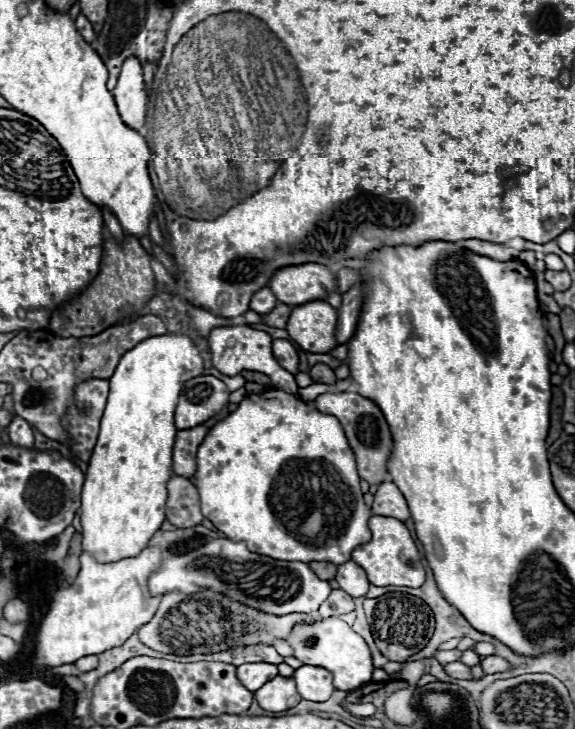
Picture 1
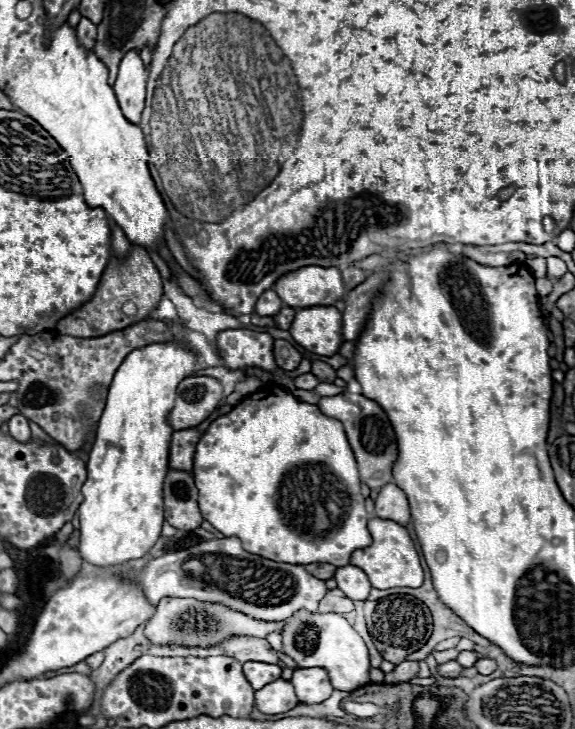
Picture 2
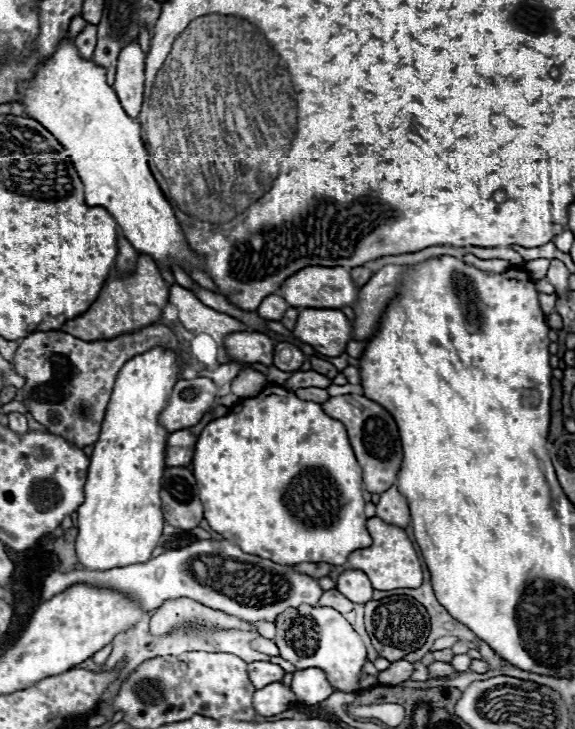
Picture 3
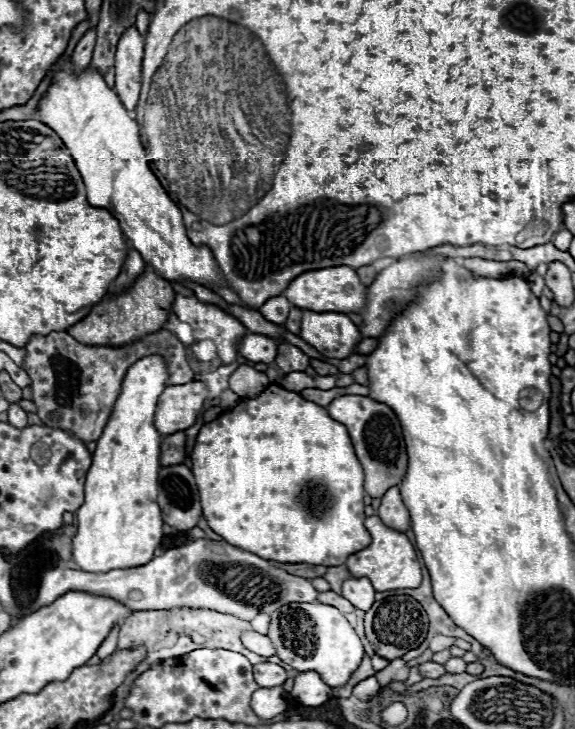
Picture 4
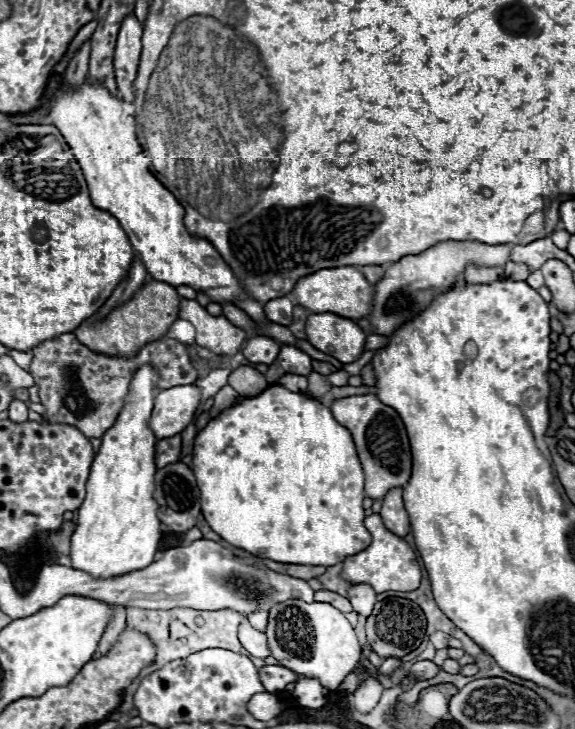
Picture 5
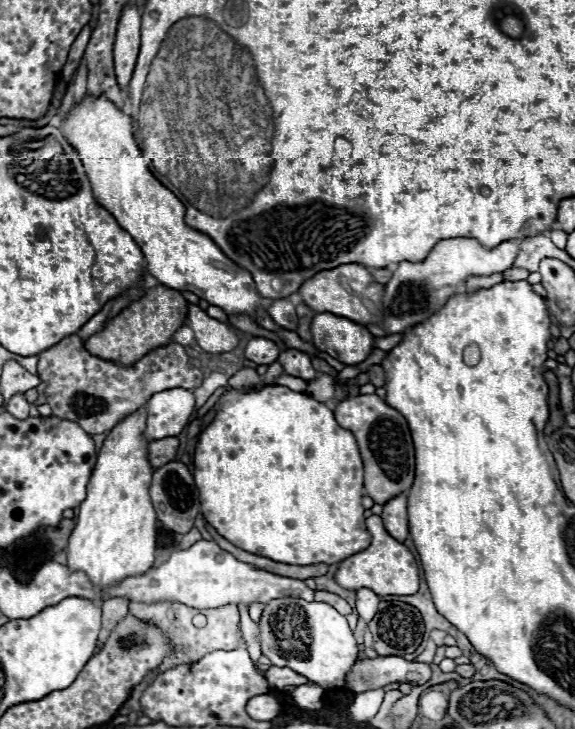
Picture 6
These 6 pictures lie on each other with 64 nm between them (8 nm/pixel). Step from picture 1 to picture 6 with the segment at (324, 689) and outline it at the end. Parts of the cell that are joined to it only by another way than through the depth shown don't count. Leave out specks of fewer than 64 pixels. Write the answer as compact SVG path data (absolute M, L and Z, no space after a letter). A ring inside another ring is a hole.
M302 684L302 686L296 686L296 690L292 692L292 696L294 696L294 702L300 708L320 710L322 708L324 690L318 684Z

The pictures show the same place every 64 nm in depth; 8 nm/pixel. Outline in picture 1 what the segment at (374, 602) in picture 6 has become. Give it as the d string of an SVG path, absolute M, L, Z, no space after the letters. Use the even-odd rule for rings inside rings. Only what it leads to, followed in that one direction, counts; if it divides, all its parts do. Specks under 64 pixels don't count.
M352 560L338 566L336 582L338 582L340 588L342 588L344 592L348 592L352 598L364 596L364 594L368 592L368 586L370 586L370 582L368 582L364 570L360 570L360 566L356 566L356 562L352 562Z

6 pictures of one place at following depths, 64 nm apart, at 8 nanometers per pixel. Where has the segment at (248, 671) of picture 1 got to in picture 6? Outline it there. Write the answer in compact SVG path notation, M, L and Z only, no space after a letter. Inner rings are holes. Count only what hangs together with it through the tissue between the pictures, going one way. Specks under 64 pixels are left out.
M270 666L266 672L264 672L264 678L270 686L270 690L278 690L278 688L284 688L284 686L300 686L304 682L308 682L308 678L296 674L294 670L288 670L288 668L278 668L278 666Z

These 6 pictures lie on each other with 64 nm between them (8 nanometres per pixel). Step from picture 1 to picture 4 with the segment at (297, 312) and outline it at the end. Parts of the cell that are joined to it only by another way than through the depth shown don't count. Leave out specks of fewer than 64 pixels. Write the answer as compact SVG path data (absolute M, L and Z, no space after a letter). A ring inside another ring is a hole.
M304 310L302 322L300 322L300 338L306 340L310 346L314 346L320 354L328 358L348 358L352 354L352 348L362 340L358 326L340 312L312 312Z

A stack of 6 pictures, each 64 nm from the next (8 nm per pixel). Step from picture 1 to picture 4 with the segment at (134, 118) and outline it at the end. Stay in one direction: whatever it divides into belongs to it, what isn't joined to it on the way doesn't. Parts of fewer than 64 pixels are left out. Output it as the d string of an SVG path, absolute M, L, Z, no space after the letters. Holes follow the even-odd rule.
M136 28L126 30L120 38L116 52L116 84L114 90L120 96L126 110L136 110L140 98L140 80L142 80L142 56L144 40Z

